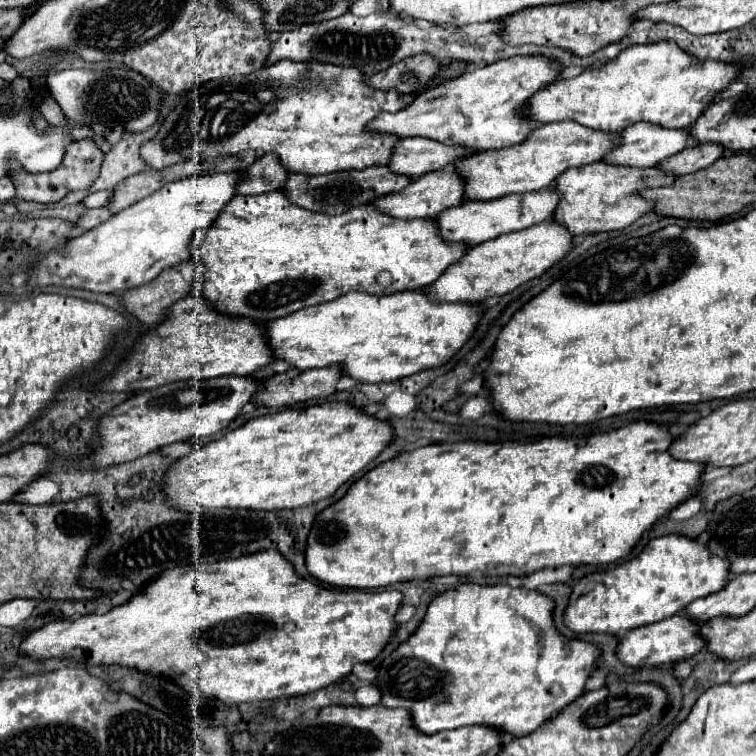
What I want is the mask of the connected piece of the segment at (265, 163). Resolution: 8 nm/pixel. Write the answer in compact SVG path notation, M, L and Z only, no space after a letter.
M263 154L241 172L237 194L265 194L283 188L289 172L281 166L277 154Z

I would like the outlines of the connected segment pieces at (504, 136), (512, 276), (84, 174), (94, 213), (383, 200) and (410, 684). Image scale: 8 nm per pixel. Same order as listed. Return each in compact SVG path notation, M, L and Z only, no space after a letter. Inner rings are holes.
M513 56L437 84L417 94L403 110L395 114L379 114L367 128L377 134L393 134L397 138L431 138L441 144L473 148L477 152L521 144L521 138L527 138L529 130L535 128L535 124L523 118L521 108L537 90L555 82L559 74L561 66L545 56Z
M553 220L513 234L501 234L501 238L495 238L493 242L469 248L459 262L451 264L445 274L441 274L441 278L437 278L437 282L427 286L423 292L433 302L481 302L491 296L503 296L519 284L543 274L571 248L573 236L565 226L559 226Z
M79 140L79 142L69 142L69 146L65 146L65 158L61 162L61 166L53 172L45 172L45 174L25 174L25 170L17 170L17 174L11 174L11 182L15 184L15 198L19 200L27 200L27 202L59 202L63 196L67 196L73 190L85 190L89 188L101 168L105 154L103 150L93 142L93 140Z
M107 208L87 210L85 214L81 214L81 216L79 216L79 220L77 220L77 222L73 222L73 226L75 226L75 228L85 228L85 230L89 230L89 228L93 228L93 226L97 226L97 224L105 222L109 216L113 216L113 212L111 212L111 210L107 210Z
M443 168L443 170L433 170L431 174L423 174L415 180L411 180L409 186L405 186L401 192L393 192L393 194L375 198L373 204L377 204L377 210L381 210L393 218L403 218L403 220L431 218L451 206L459 206L465 200L463 190L465 190L465 180L455 170Z
M457 584L455 588L445 590L431 600L417 630L381 660L375 678L375 686L381 688L383 694L381 704L385 708L409 710L409 714L413 714L413 724L423 734L473 724L491 726L515 738L533 732L549 716L557 714L563 706L583 694L583 686L599 658L597 646L581 640L565 642L565 638L557 634L551 620L553 606L555 602L537 590L511 588L507 584ZM553 682L563 686L563 694L557 698L549 694Z

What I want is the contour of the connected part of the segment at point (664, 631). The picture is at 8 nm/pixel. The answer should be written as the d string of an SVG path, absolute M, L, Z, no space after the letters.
M673 616L665 618L665 622L653 622L649 626L639 626L637 630L629 630L617 642L617 658L625 666L661 666L661 664L675 664L679 660L687 660L705 648L703 638L697 634L699 624L687 616Z

